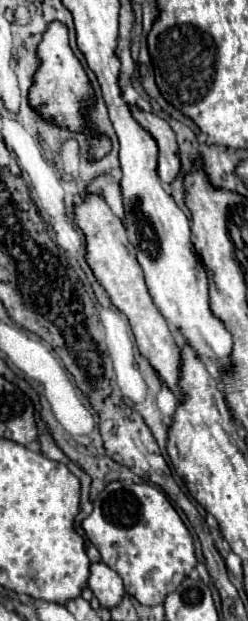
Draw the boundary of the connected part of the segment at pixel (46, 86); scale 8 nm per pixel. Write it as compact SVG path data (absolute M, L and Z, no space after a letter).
M53 21L43 33L37 53L41 59L41 67L35 75L35 85L31 87L31 93L29 93L31 105L39 107L43 117L53 117L61 127L67 127L71 131L81 131L83 129L81 107L93 101L93 91L83 71L83 65L79 63L79 59L73 55L69 47L67 27L59 21Z

